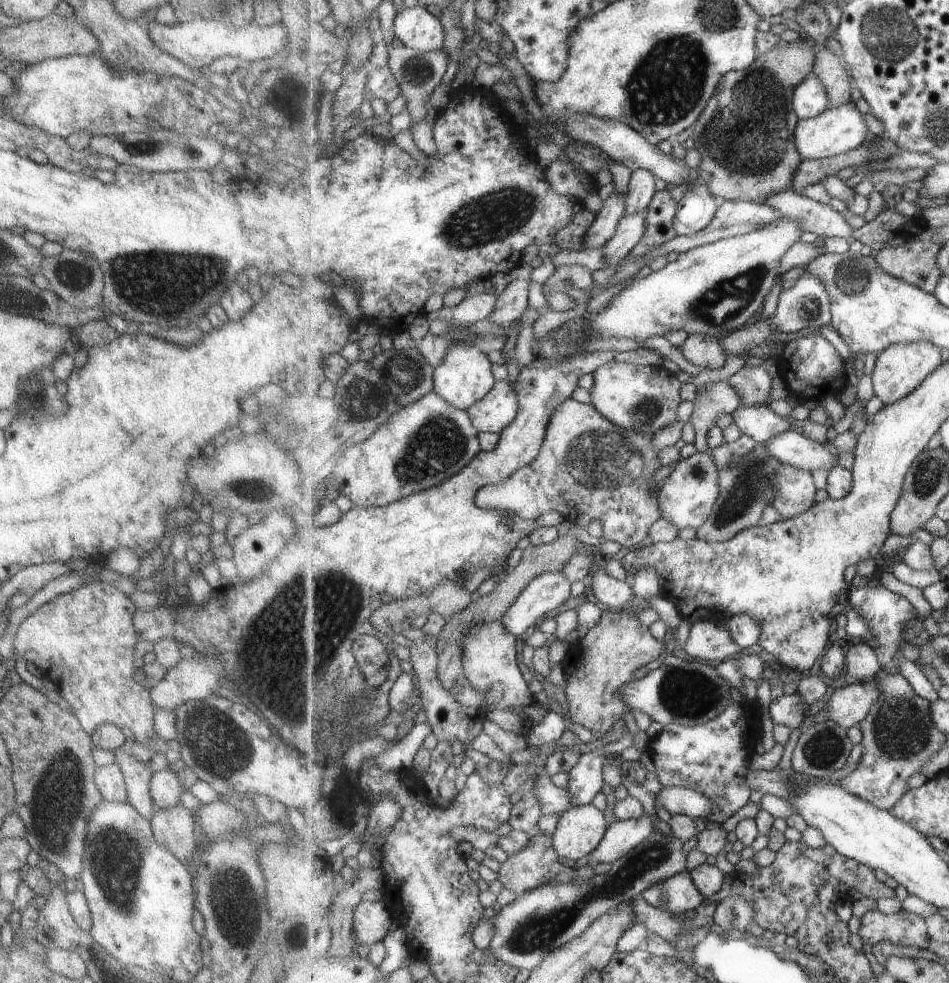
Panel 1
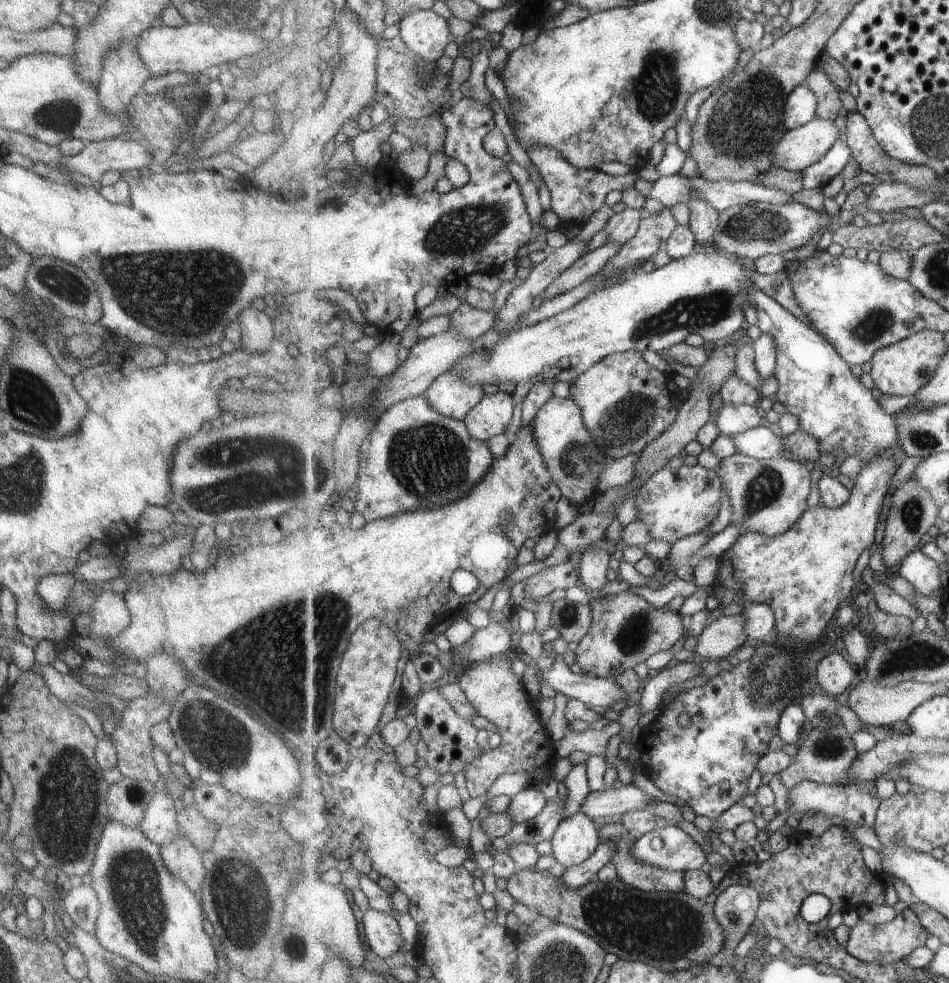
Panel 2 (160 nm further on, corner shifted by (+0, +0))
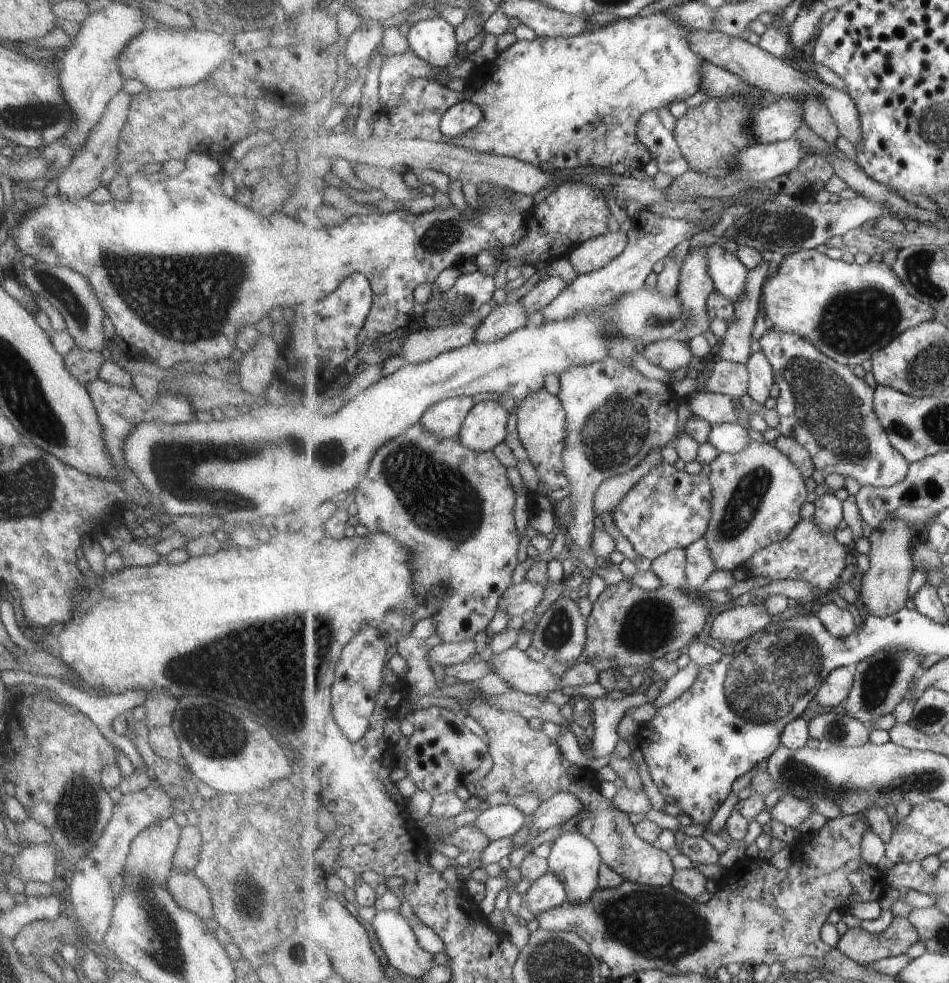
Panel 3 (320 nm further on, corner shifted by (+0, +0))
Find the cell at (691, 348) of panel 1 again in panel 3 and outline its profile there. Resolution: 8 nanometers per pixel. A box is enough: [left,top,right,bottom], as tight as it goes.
[642,338,693,372]

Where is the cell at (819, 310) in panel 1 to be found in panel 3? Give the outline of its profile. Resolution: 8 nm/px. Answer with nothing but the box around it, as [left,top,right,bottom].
[746,351,776,405]

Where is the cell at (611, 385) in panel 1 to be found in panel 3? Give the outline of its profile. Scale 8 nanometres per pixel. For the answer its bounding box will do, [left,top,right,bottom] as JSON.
[557,356,684,552]

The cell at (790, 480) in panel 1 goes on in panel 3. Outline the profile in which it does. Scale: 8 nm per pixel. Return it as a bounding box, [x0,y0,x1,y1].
[704,440,807,572]

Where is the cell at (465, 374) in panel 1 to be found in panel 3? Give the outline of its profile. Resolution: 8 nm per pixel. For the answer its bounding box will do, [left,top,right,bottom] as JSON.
[420,397,475,440]

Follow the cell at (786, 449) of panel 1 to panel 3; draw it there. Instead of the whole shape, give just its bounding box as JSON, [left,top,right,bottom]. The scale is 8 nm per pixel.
[708,423,753,453]

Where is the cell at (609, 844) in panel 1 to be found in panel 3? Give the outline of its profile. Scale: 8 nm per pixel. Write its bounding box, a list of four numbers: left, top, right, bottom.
[522,871,568,914]

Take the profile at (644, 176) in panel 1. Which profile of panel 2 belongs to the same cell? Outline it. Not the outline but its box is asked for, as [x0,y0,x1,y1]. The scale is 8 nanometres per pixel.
[603,208,642,246]

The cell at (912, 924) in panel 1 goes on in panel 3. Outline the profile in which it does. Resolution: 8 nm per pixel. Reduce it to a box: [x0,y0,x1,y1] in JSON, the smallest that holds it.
[837,917,919,966]

